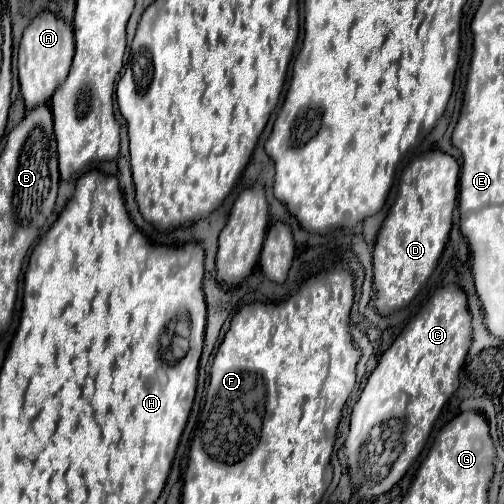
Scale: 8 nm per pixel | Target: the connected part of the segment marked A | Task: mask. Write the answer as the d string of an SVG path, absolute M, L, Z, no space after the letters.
M40 12L24 30L22 42L18 48L18 80L20 92L26 102L26 108L32 110L38 104L46 104L54 90L66 80L74 56L74 36L72 26L64 18L52 12Z

